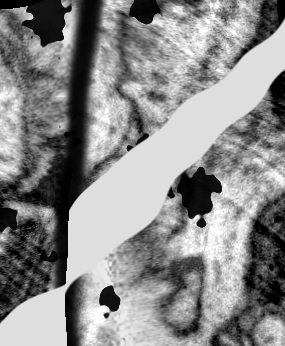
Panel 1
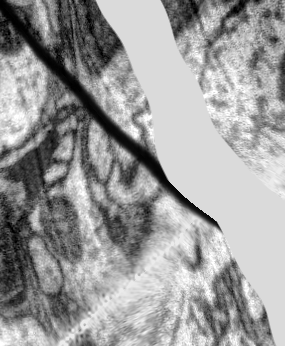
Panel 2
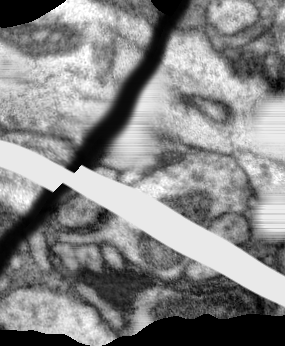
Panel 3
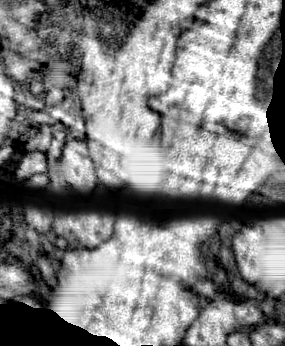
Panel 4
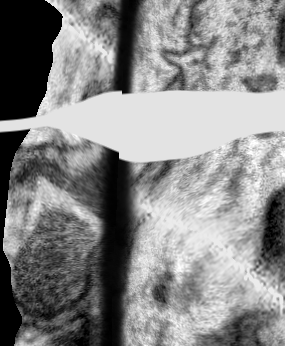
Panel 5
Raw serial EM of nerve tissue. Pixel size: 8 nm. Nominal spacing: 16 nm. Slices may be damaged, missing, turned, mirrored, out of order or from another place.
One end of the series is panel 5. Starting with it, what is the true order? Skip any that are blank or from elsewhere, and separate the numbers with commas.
5, 4, 3, 2, 1

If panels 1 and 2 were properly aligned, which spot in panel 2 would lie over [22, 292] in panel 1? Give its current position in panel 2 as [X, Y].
[15, 273]

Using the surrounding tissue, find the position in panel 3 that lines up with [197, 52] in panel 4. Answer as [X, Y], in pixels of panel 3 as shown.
[20, 110]

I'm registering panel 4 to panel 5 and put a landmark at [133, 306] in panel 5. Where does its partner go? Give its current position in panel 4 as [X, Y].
[126, 252]

